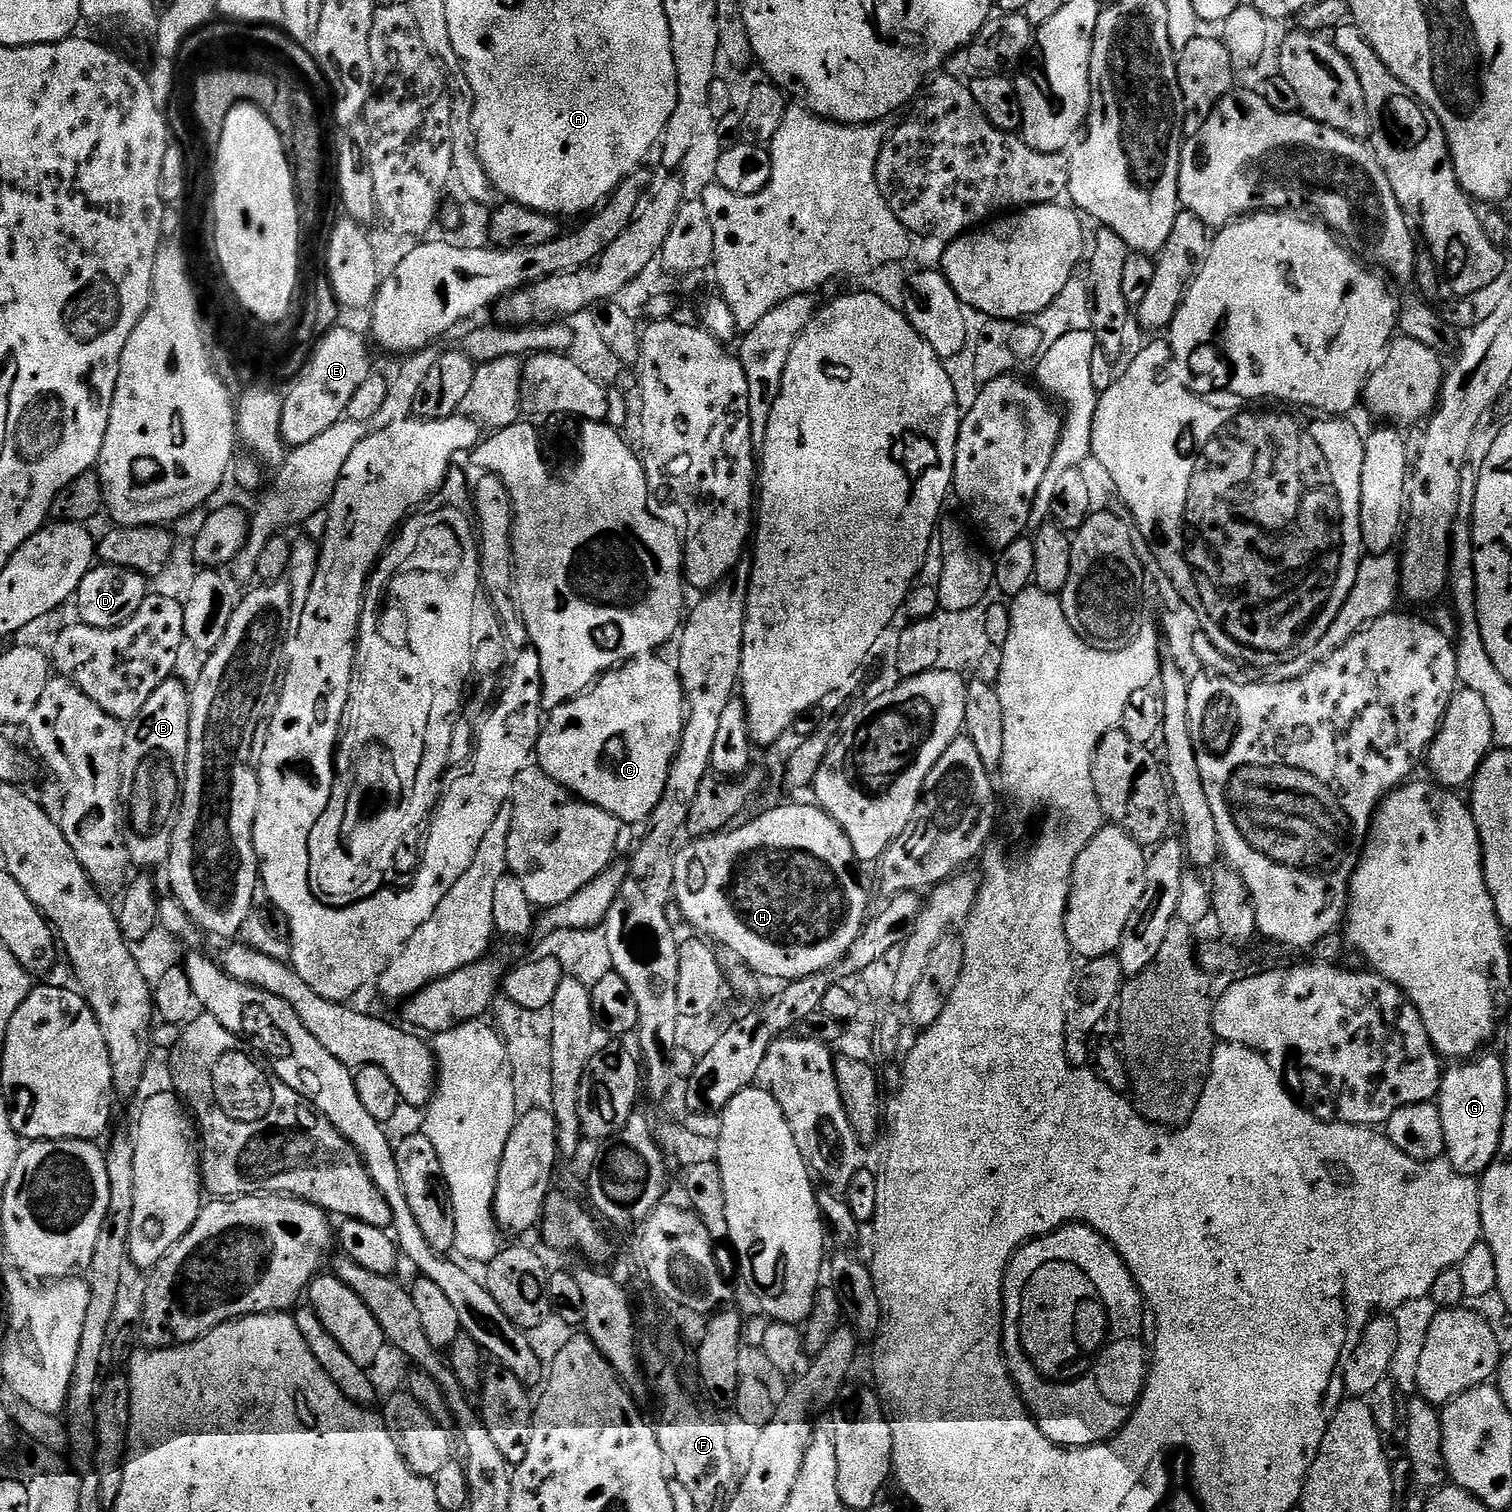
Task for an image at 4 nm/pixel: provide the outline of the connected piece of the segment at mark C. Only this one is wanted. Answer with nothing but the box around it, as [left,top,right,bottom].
[534,654,686,826]

